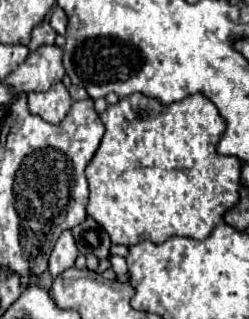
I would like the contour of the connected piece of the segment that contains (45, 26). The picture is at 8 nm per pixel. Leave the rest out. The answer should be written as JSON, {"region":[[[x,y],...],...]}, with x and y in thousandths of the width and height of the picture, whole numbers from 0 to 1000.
{"region":[[[165,66],[165,72],[133,91],[124,135],[116,135],[116,160],[141,160],[141,154],[165,147],[165,141],[213,141],[221,110],[229,110],[229,103],[205,91],[197,66]]]}

